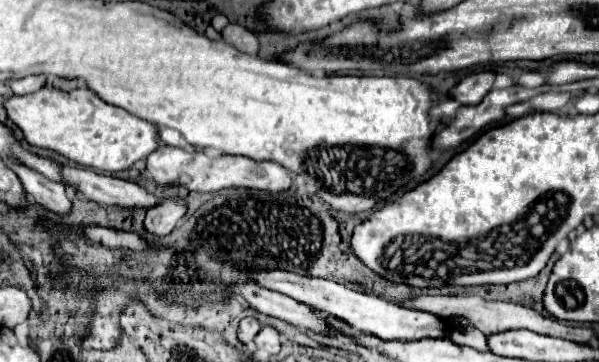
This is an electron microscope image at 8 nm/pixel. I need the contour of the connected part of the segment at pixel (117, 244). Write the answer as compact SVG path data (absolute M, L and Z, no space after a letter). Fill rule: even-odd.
M88 226L88 228L82 228L82 234L88 236L88 240L94 242L94 244L104 244L104 246L110 246L110 248L130 248L130 250L148 248L146 242L132 232L118 232L118 230L112 230L112 228Z

